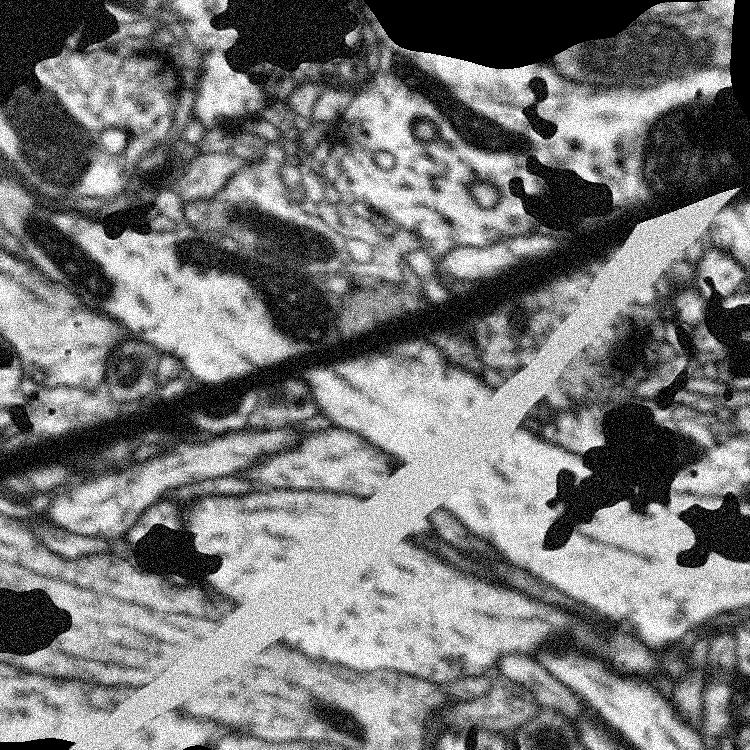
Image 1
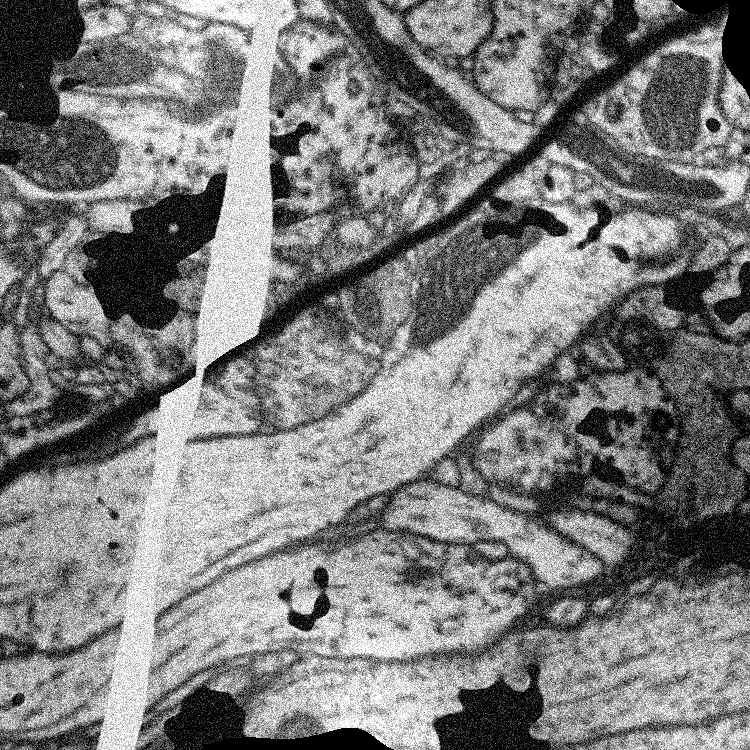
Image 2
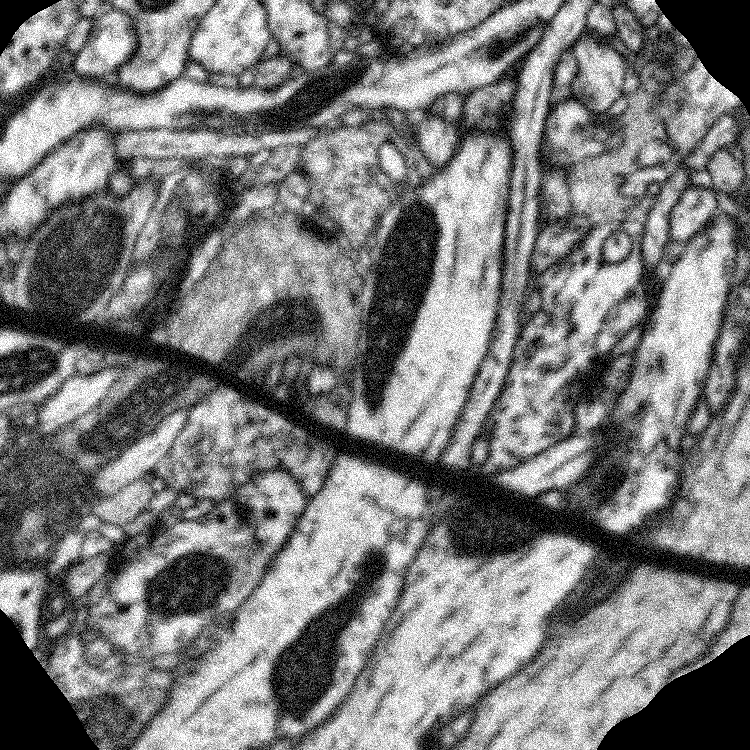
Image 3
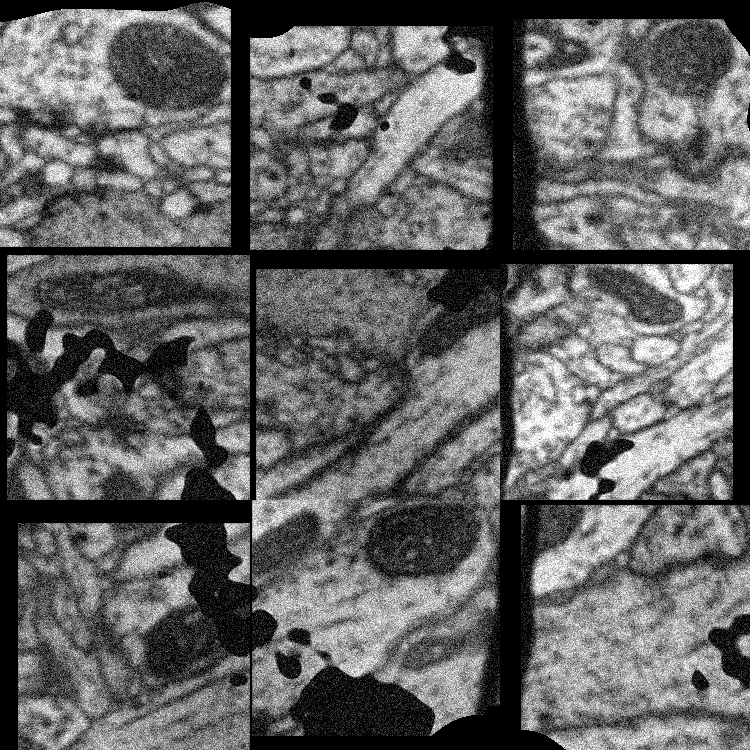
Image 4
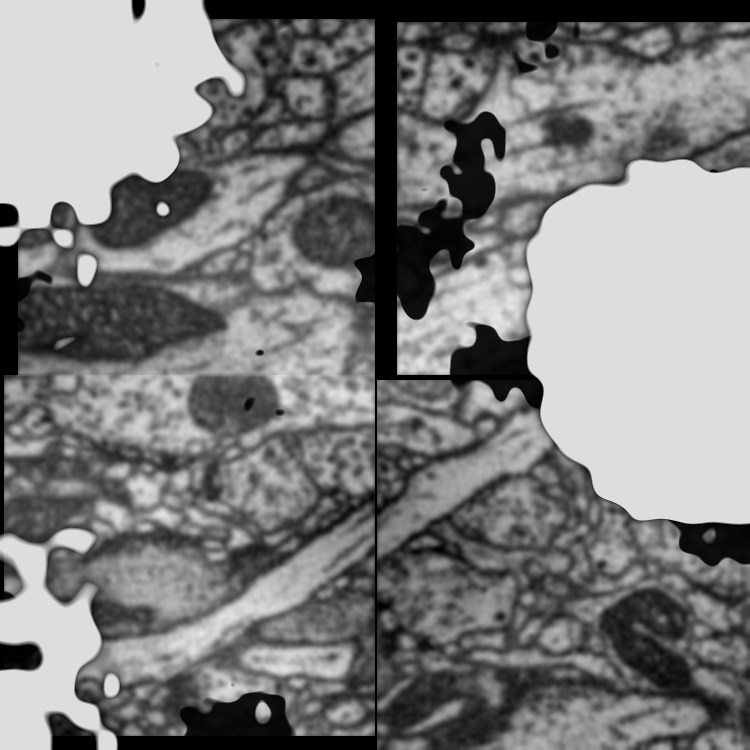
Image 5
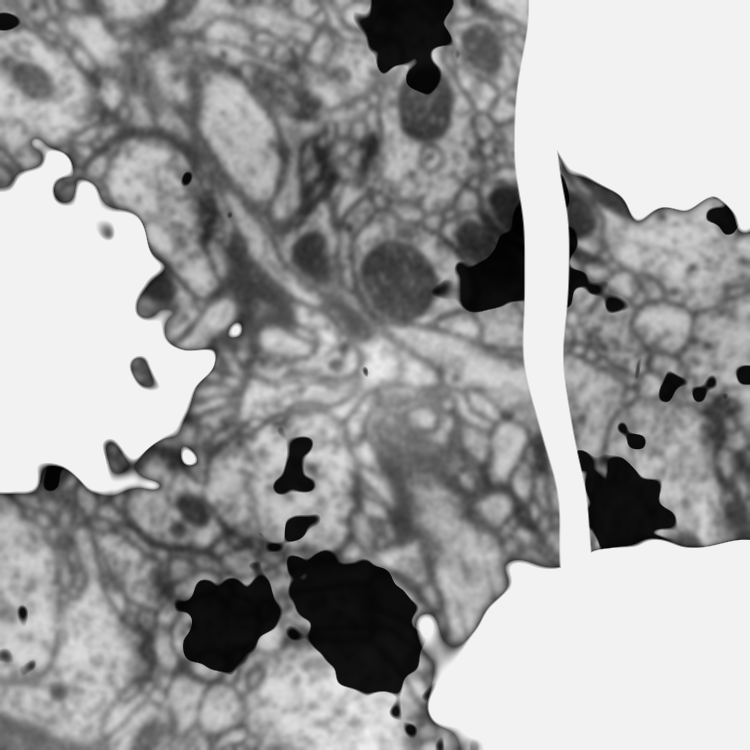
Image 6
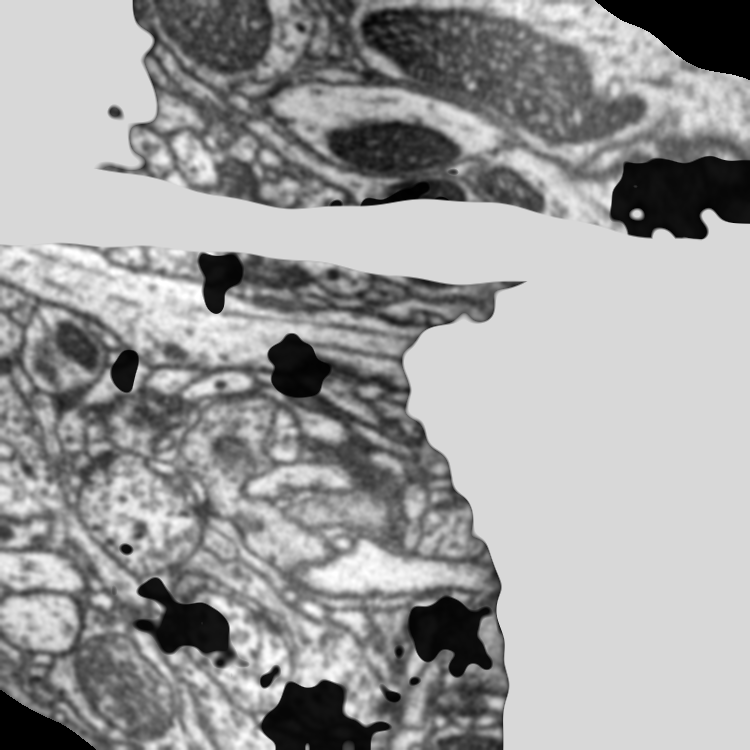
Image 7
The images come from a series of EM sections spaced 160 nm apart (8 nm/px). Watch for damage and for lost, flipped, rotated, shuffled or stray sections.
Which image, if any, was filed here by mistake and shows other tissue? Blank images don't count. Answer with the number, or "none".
6

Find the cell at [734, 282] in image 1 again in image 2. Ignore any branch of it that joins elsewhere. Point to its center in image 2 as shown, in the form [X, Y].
[77, 308]

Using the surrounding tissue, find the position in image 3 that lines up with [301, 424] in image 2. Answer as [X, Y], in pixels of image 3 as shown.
[320, 473]

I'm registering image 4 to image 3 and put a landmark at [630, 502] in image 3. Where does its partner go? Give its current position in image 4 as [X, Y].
[540, 564]

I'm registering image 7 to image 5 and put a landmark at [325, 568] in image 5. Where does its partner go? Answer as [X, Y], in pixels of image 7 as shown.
[327, 566]

